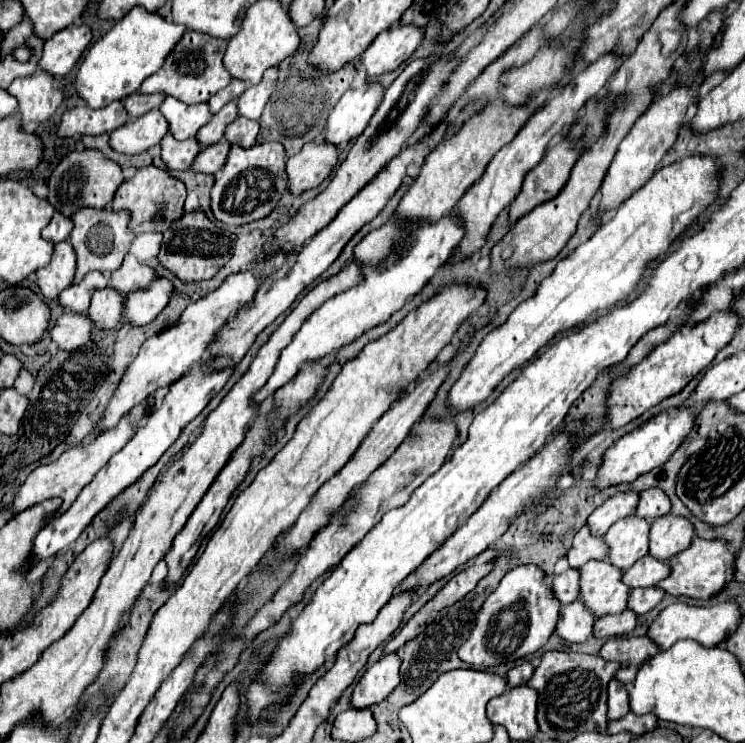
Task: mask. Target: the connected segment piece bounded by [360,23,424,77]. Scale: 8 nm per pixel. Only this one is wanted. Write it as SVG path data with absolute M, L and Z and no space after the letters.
M394 23L390 29L380 33L376 41L364 51L360 63L368 75L380 75L396 69L400 63L412 57L418 45L424 41L424 31L418 25Z

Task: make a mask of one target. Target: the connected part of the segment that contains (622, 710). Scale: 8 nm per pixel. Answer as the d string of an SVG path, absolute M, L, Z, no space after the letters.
M612 679L610 685L608 685L608 717L610 719L620 719L626 713L630 713L628 691L618 679Z

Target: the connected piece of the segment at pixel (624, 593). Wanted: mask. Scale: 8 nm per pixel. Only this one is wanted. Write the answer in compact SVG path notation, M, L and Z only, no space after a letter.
M588 561L580 569L580 597L596 615L622 613L632 589L622 581L624 571L610 561Z

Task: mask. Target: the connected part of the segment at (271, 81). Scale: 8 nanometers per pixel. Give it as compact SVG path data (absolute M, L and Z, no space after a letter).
M270 67L258 85L252 85L238 97L238 113L248 119L260 119L270 95L278 83L278 67Z

